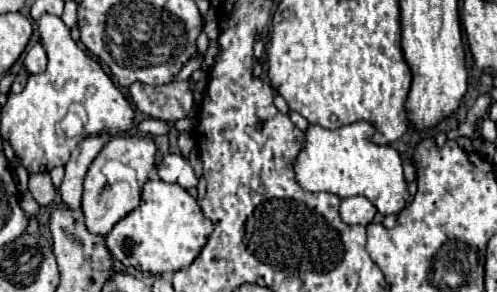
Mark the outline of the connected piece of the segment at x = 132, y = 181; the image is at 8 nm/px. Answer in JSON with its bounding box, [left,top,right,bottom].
[83,137,155,237]

